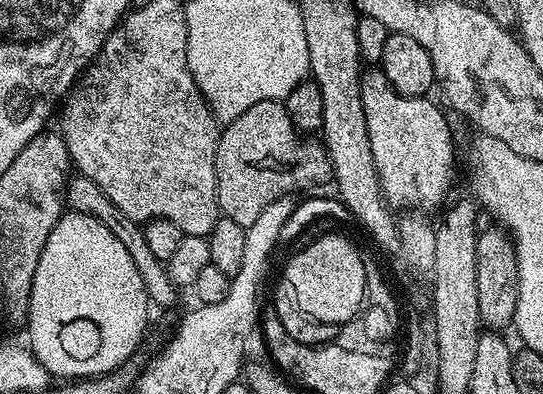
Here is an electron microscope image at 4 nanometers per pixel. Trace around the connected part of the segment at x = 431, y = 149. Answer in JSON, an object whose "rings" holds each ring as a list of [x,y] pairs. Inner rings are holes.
{"rings":[[[368,69],[368,70],[365,70],[363,72],[363,74],[361,74],[361,77],[360,77],[360,92],[362,93],[362,109],[366,113],[366,129],[370,133],[370,150],[372,150],[372,152],[374,153],[374,165],[378,169],[378,177],[380,178],[380,188],[384,191],[384,199],[385,199],[385,201],[388,202],[389,208],[397,209],[396,207],[408,207],[408,208],[404,208],[404,209],[410,209],[410,208],[413,208],[413,207],[410,207],[410,206],[416,205],[417,207],[415,207],[415,208],[417,210],[420,210],[420,211],[423,211],[423,212],[426,212],[426,213],[432,213],[432,212],[428,212],[428,211],[434,210],[435,207],[440,207],[441,206],[440,208],[443,208],[445,206],[444,198],[447,197],[448,190],[450,190],[451,187],[452,187],[452,178],[454,178],[455,175],[456,175],[455,169],[452,168],[452,166],[454,166],[455,163],[456,163],[456,151],[455,151],[454,148],[452,148],[452,131],[451,131],[450,128],[448,128],[448,119],[447,119],[447,117],[444,116],[443,113],[440,112],[439,109],[436,108],[435,105],[431,103],[431,101],[430,101],[431,98],[421,97],[419,99],[411,99],[410,97],[406,97],[405,95],[400,95],[390,85],[390,81],[386,78],[386,76],[384,75],[384,72],[379,70],[379,69]]]}

